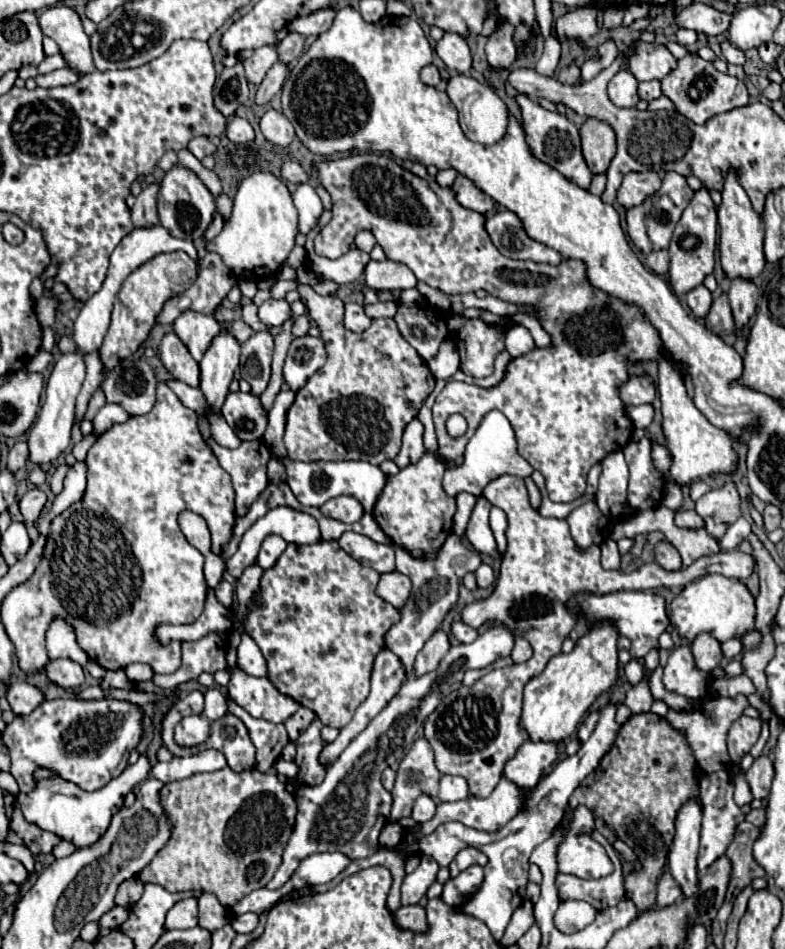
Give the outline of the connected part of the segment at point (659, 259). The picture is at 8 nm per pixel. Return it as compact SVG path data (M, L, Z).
M651 251L647 255L647 265L657 273L657 275L667 275L669 269L669 251Z

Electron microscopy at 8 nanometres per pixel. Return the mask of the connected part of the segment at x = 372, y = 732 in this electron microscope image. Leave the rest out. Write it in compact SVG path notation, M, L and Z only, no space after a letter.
M493 625L473 643L453 645L439 663L439 669L425 673L421 677L409 677L403 683L403 687L389 701L389 705L347 745L339 759L329 765L323 783L313 787L299 787L295 791L299 809L295 829L285 847L283 863L277 869L275 877L269 881L267 889L283 887L293 877L299 863L313 853L339 851L349 859L361 859L373 855L379 849L377 837L369 837L369 833L373 827L381 829L385 825L387 821L385 813L391 811L393 803L391 793L385 791L385 787L381 785L383 769L387 769L393 757L401 759L401 755L405 755L407 747L415 741L417 729L423 725L427 715L431 715L437 709L443 695L449 695L455 689L455 683L461 685L465 671L473 667L483 669L497 661L499 657L507 657L513 649L513 641L515 635L509 629Z

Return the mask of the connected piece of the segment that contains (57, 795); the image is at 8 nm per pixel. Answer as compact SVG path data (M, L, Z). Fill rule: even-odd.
M145 755L139 757L135 765L129 765L117 779L111 779L103 789L97 791L81 791L75 783L65 783L63 779L51 777L51 771L37 771L37 787L31 793L19 793L17 803L23 811L27 823L37 825L45 831L69 831L69 841L77 843L77 847L93 845L109 827L111 817L123 807L125 795L139 781L147 779L151 765ZM71 829L79 829L79 839L71 835Z

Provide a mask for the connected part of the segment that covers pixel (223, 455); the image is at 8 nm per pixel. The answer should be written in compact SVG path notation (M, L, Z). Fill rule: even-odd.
M213 437L209 439L209 447L213 449L219 465L231 475L235 487L235 505L237 515L247 515L255 497L259 497L269 485L267 479L267 461L271 459L271 451L263 441L243 441L237 449L221 447Z

